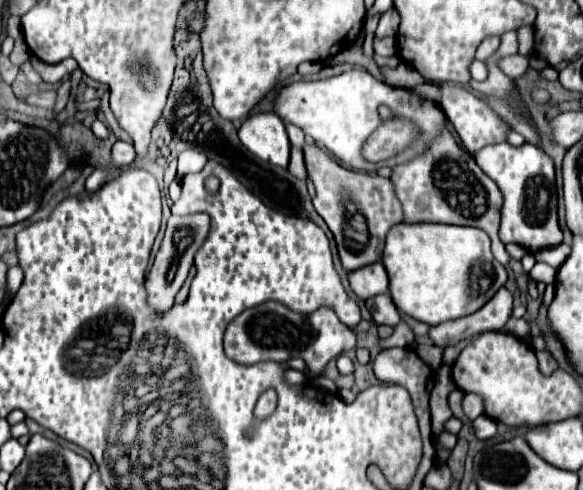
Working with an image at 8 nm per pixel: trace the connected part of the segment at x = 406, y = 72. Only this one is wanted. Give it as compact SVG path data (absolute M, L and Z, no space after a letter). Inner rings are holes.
M401 63L397 69L387 69L387 67L381 67L381 71L383 71L383 75L387 77L387 81L389 83L393 83L393 85L399 85L399 83L423 83L425 79L409 65L409 63Z

